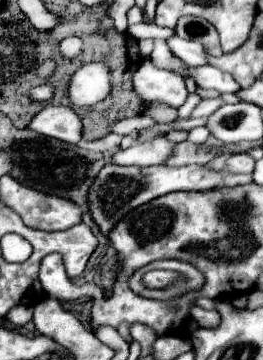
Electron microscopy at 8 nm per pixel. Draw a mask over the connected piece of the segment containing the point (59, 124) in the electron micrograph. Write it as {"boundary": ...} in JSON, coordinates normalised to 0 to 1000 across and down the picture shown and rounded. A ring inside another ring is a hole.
{"boundary":[[[183,289],[160,311],[144,311],[122,328],[106,356],[160,372],[160,378],[213,383],[213,389],[251,394],[251,400],[289,400],[312,383],[312,372],[304,372],[312,367],[304,328],[259,294],[198,294],[198,289]]]}

